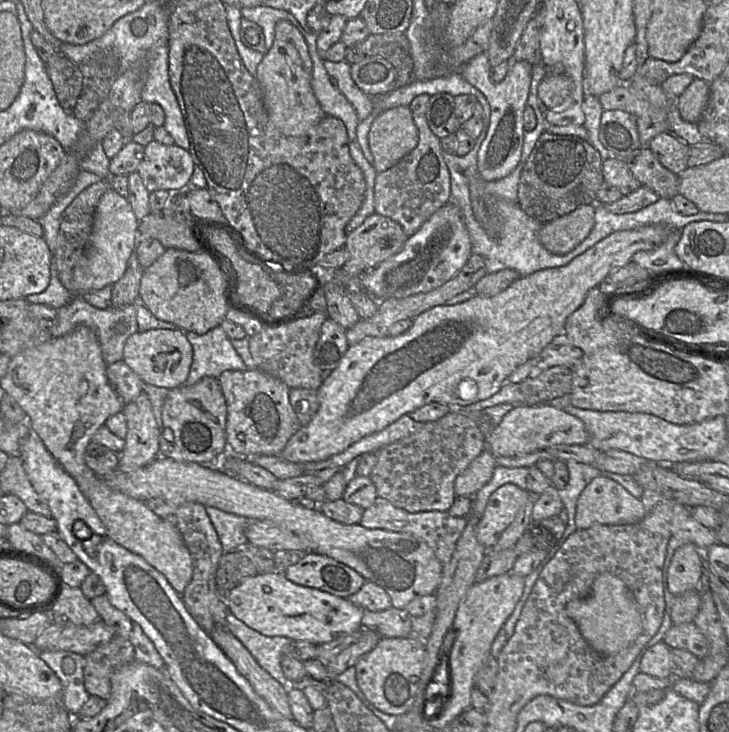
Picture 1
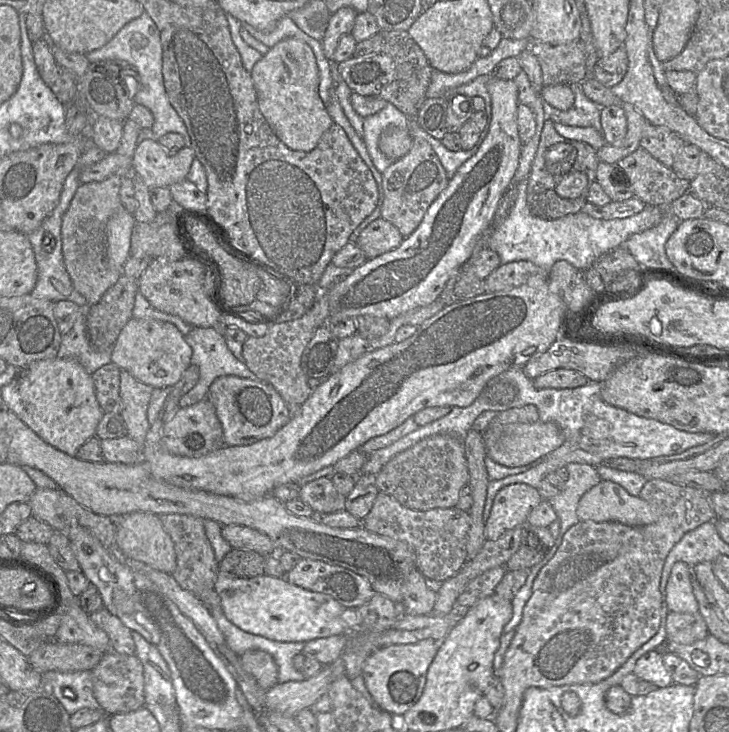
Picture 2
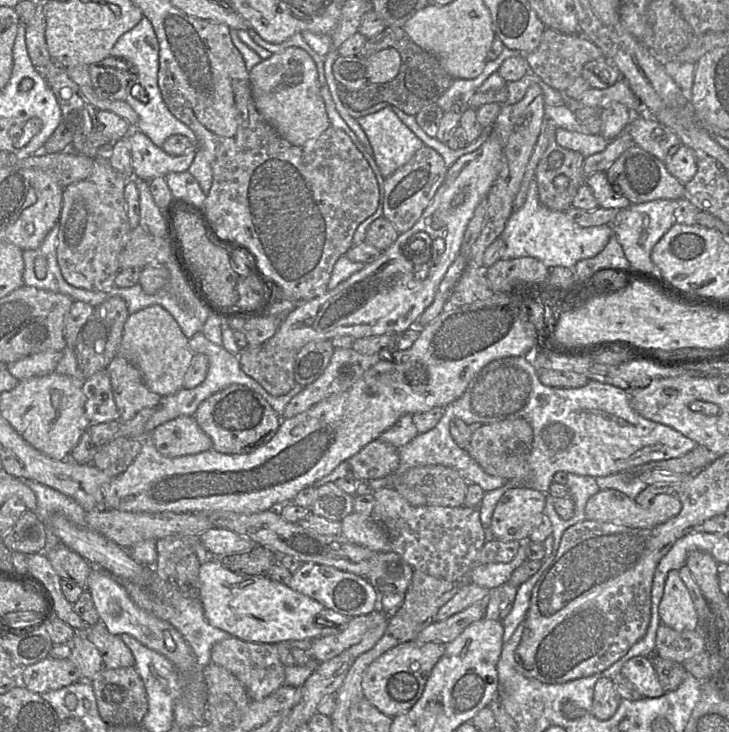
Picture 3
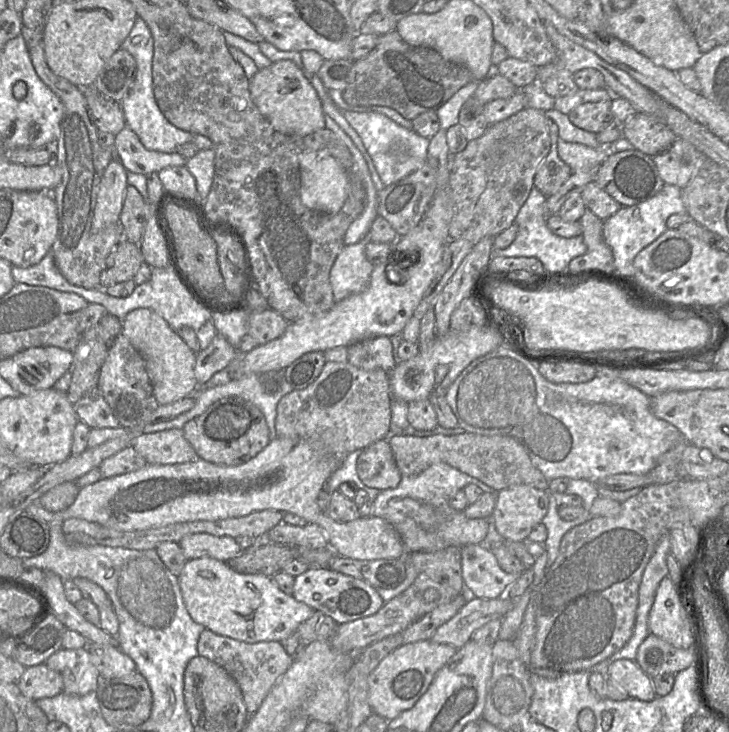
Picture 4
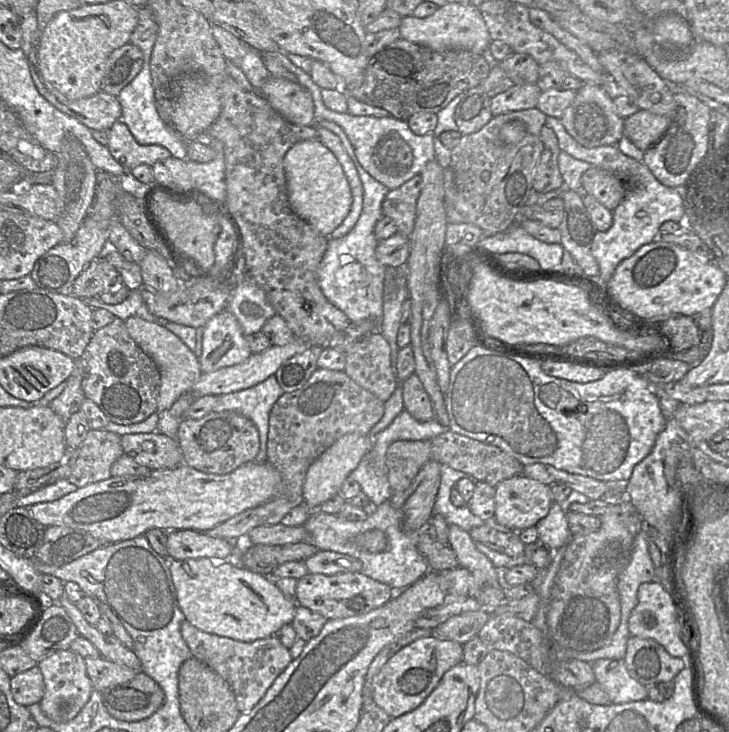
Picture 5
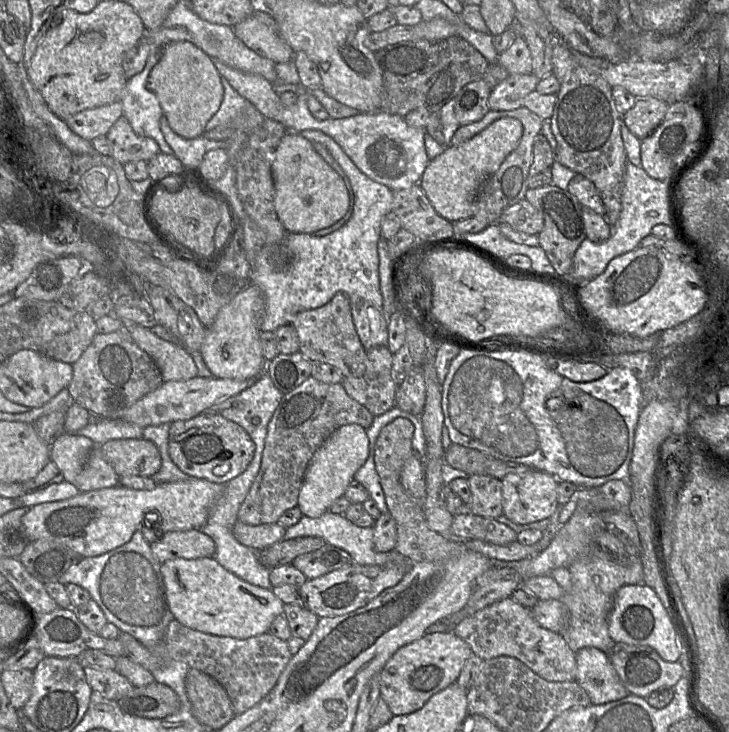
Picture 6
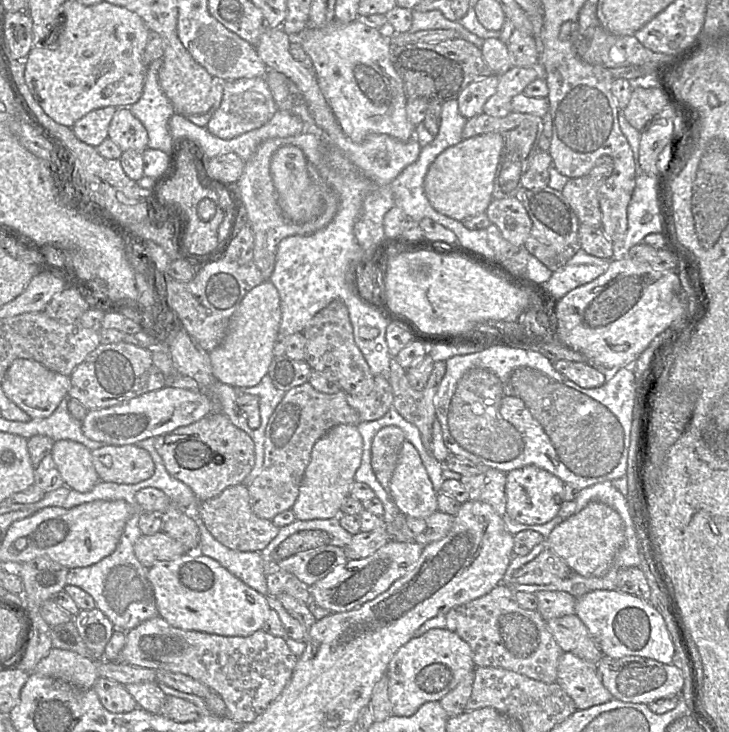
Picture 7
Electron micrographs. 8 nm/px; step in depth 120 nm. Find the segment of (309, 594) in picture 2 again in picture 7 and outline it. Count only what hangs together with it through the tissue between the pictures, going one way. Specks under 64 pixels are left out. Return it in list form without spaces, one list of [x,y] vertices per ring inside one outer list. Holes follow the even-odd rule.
[[[197,552],[158,562],[148,569],[158,616],[184,630],[248,636],[260,630],[271,610],[265,595],[247,586],[217,561]]]

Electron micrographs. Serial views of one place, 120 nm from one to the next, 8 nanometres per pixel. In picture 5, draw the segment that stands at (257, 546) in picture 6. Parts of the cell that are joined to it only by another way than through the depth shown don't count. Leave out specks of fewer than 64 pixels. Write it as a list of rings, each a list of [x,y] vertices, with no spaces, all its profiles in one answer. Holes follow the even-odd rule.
[[[281,523],[252,529],[246,538],[254,545],[284,545],[308,541],[308,532],[301,526],[285,526]]]

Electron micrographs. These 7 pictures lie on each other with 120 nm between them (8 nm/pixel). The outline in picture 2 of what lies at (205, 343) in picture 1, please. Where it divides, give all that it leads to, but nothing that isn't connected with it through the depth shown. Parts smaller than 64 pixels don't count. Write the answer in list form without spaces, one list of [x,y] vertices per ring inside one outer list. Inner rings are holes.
[[[193,327],[185,335],[185,341],[192,348],[191,364],[199,367],[200,375],[196,385],[179,401],[179,407],[188,407],[205,399],[211,384],[220,376],[234,375],[251,380],[257,379],[243,361],[238,360],[228,348],[223,331],[215,327]]]

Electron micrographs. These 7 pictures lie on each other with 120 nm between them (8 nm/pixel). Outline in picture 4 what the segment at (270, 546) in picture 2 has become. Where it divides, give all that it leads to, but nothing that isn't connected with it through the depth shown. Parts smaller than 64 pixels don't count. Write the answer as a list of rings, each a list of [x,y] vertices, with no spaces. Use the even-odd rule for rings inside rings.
[[[208,533],[186,535],[179,541],[179,546],[187,560],[211,557],[223,562],[238,555],[243,548],[235,538]]]

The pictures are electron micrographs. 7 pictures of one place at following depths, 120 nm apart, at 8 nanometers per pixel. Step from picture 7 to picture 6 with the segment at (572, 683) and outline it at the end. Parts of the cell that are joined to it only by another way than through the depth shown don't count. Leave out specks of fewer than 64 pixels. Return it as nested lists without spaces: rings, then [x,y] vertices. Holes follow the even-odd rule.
[[[582,648],[575,653],[575,657],[575,681],[585,690],[591,704],[606,704],[629,695],[616,674],[608,653],[597,648]]]

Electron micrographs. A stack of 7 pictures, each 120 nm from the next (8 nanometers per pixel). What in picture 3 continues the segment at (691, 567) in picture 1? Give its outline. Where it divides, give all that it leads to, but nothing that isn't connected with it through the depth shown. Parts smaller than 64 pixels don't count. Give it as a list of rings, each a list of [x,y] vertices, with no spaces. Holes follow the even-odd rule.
[[[679,570],[668,573],[659,605],[659,616],[661,624],[676,631],[693,631],[699,628],[699,615]]]

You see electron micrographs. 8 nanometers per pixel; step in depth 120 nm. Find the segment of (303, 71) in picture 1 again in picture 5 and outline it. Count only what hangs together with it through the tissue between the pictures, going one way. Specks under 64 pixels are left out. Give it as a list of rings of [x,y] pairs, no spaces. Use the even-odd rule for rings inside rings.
[[[270,76],[261,86],[259,93],[287,121],[302,126],[313,125],[313,98],[300,84]]]

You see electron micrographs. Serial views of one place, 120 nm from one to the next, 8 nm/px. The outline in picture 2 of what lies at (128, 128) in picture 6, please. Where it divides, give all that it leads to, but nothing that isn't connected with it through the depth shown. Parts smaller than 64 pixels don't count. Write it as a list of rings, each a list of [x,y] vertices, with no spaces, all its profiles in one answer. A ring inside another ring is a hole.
[[[146,139],[135,148],[132,172],[138,174],[148,188],[169,188],[187,178],[194,158],[191,147],[183,147],[170,154],[157,140]]]

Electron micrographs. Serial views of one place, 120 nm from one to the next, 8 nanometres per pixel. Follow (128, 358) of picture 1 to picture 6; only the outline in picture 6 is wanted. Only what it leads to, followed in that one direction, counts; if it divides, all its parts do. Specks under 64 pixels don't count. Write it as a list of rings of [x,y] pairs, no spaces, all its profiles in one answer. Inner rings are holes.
[[[130,326],[130,333],[137,345],[158,366],[164,382],[189,380],[197,376],[197,367],[190,352],[181,344],[164,340],[150,328]]]

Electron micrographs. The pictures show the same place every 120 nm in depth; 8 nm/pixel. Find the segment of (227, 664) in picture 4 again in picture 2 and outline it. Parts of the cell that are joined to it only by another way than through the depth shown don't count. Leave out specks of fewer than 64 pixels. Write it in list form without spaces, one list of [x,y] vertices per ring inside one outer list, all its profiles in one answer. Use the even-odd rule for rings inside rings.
[[[249,650],[239,655],[239,661],[243,670],[252,676],[264,691],[278,683],[277,665],[267,652]]]

